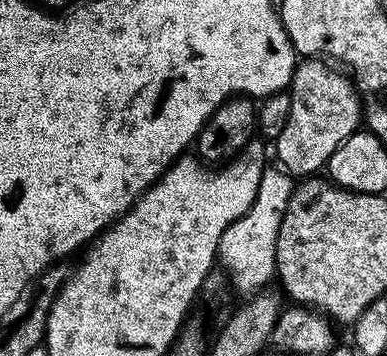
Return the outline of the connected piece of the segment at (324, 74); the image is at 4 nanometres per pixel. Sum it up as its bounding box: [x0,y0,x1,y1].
[273,59,364,179]

